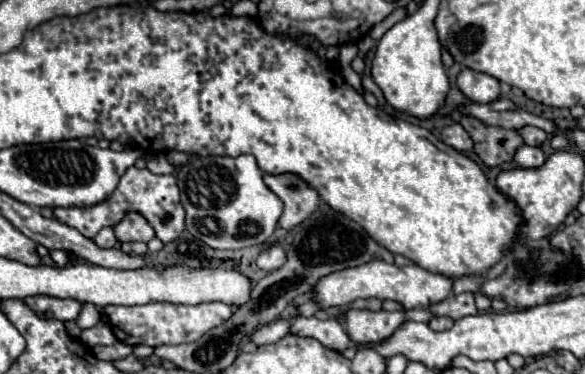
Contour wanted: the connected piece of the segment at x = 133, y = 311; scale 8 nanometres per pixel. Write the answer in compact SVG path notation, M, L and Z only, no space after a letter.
M153 302L143 306L105 306L105 314L109 316L109 326L117 340L137 346L137 344L149 344L149 346L161 346L161 344L187 344L193 340L199 340L205 332L217 328L225 320L233 316L231 306L221 302L209 302L209 304L197 304L197 306L177 306L167 302Z

